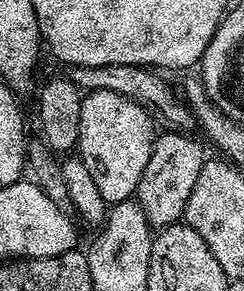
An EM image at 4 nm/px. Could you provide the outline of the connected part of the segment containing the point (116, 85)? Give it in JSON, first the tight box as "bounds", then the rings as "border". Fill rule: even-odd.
{"bounds":[66,64,194,133],"border":[[[111,64],[110,66],[72,66],[67,69],[66,76],[72,80],[81,93],[87,94],[98,90],[114,90],[114,94],[122,94],[130,98],[138,106],[142,106],[157,121],[165,125],[165,129],[187,133],[193,127],[194,117],[188,111],[183,99],[157,74],[151,67],[139,64]],[[160,119],[160,120],[159,120]]]}

